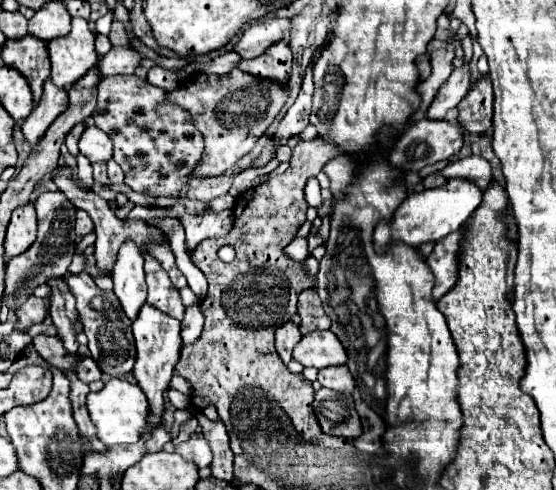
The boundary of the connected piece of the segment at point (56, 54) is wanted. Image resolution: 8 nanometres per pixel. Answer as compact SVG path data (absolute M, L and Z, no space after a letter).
M82 17L72 19L72 31L66 37L48 43L52 61L52 81L58 87L70 89L80 77L88 73L98 61L94 51L94 33L88 29L88 21Z

